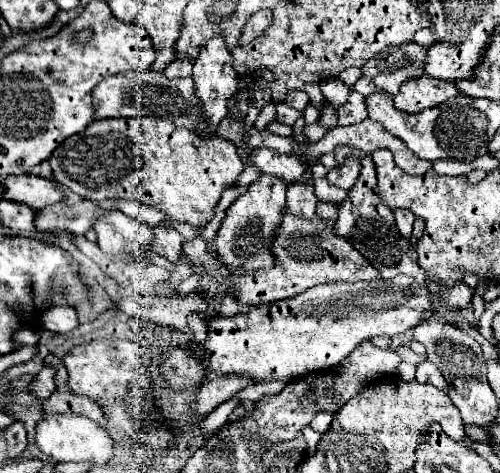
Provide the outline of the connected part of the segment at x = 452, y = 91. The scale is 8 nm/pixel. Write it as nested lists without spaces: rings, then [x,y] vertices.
[[[422,74],[416,80],[410,78],[400,86],[400,92],[394,96],[394,104],[404,112],[418,114],[458,94],[459,90],[454,83]]]

